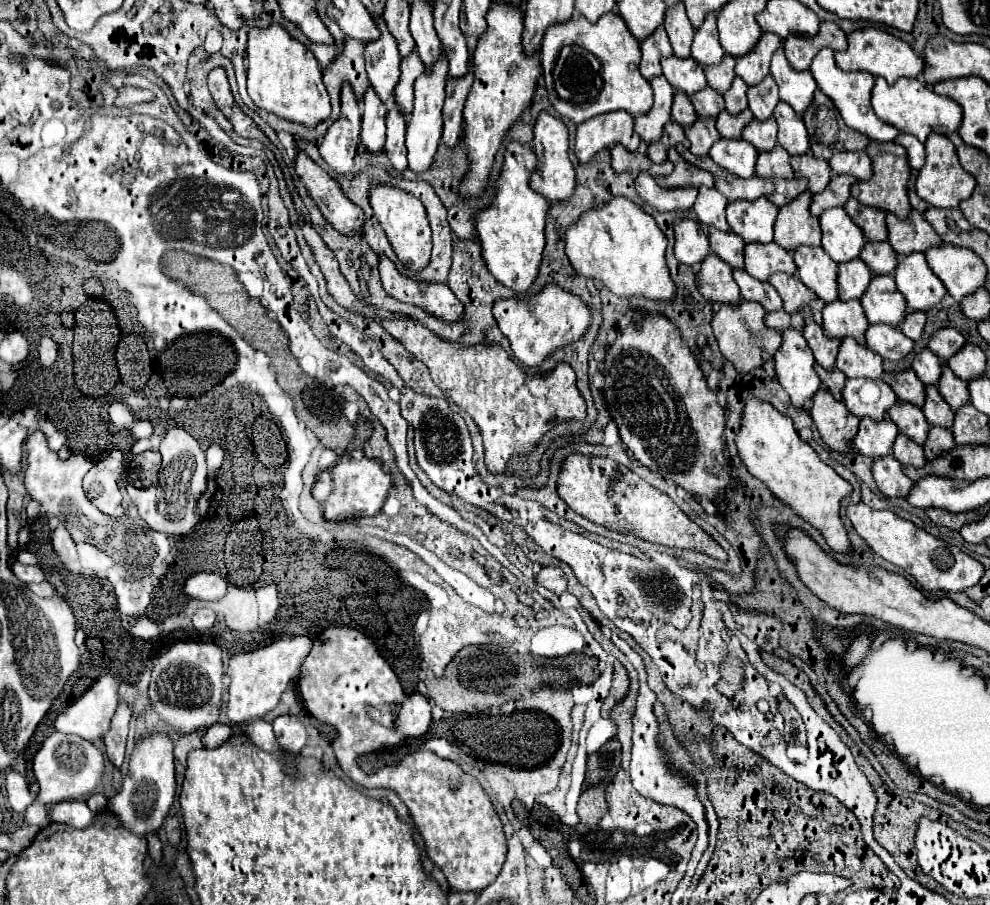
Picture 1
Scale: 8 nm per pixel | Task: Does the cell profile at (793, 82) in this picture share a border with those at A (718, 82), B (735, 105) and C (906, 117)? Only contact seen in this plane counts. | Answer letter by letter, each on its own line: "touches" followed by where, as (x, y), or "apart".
A: apart
B: apart
C: apart

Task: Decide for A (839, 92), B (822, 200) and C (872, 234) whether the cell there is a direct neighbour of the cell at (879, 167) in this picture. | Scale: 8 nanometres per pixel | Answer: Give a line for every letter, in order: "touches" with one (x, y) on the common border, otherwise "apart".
A: touches (880, 141)
B: touches (850, 189)
C: touches (868, 205)

